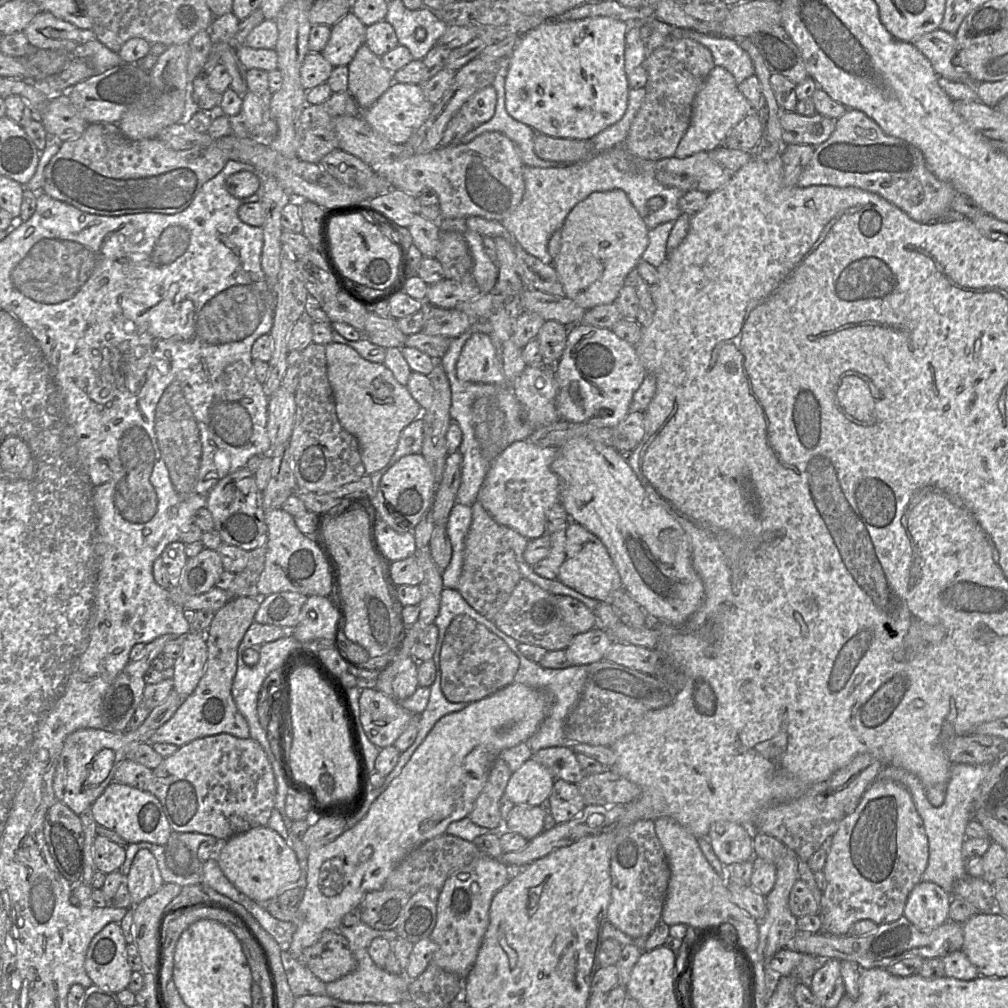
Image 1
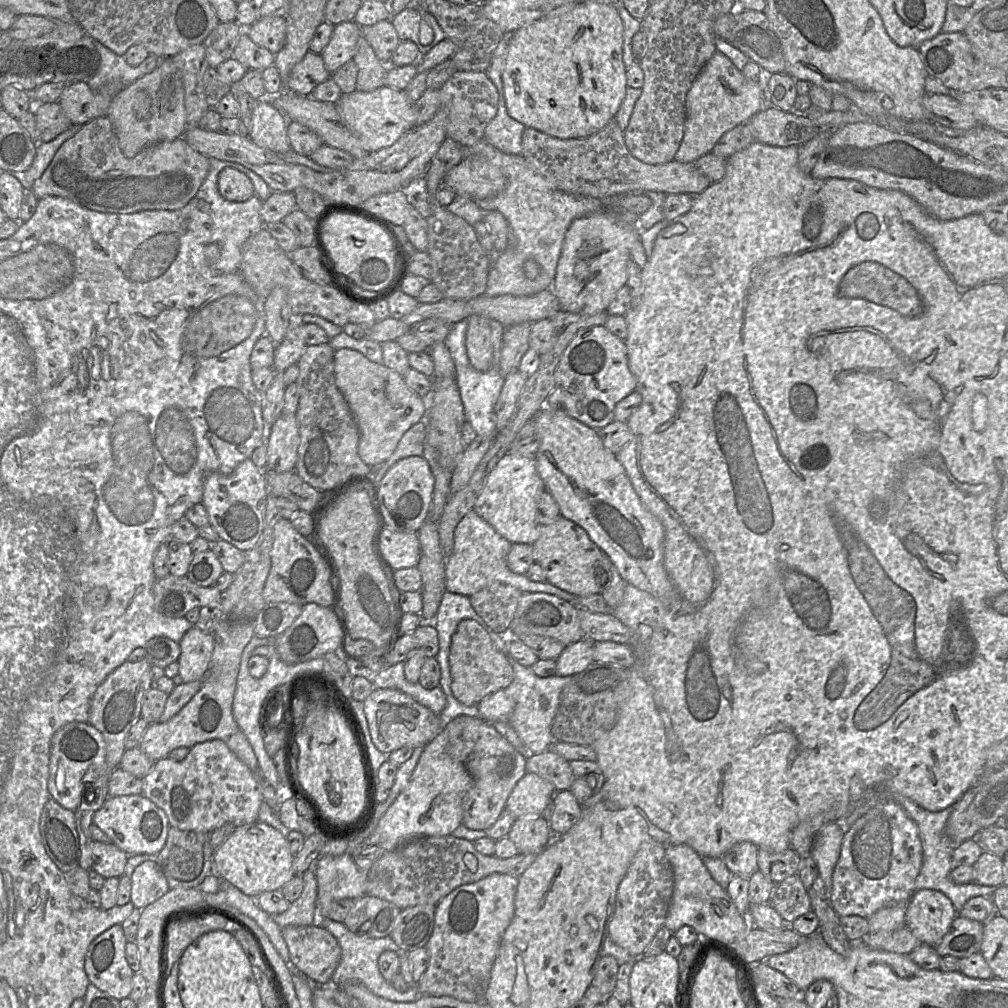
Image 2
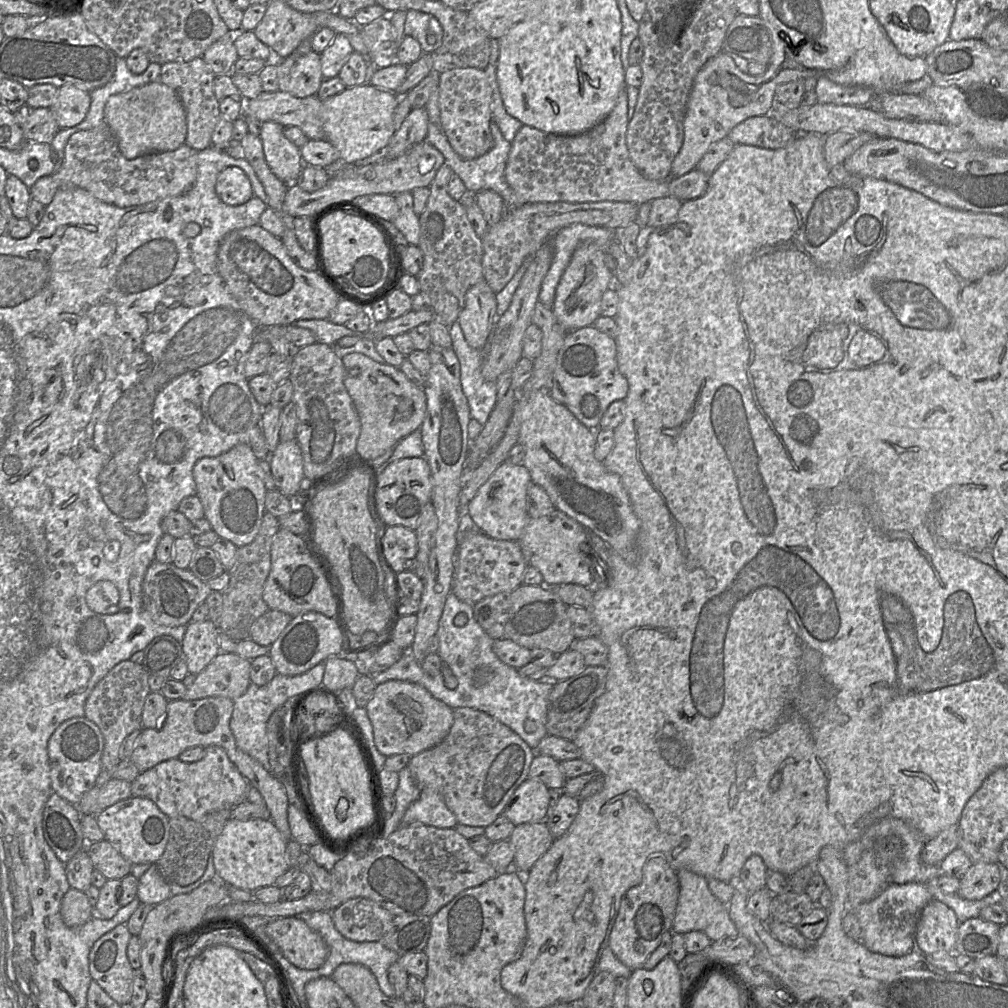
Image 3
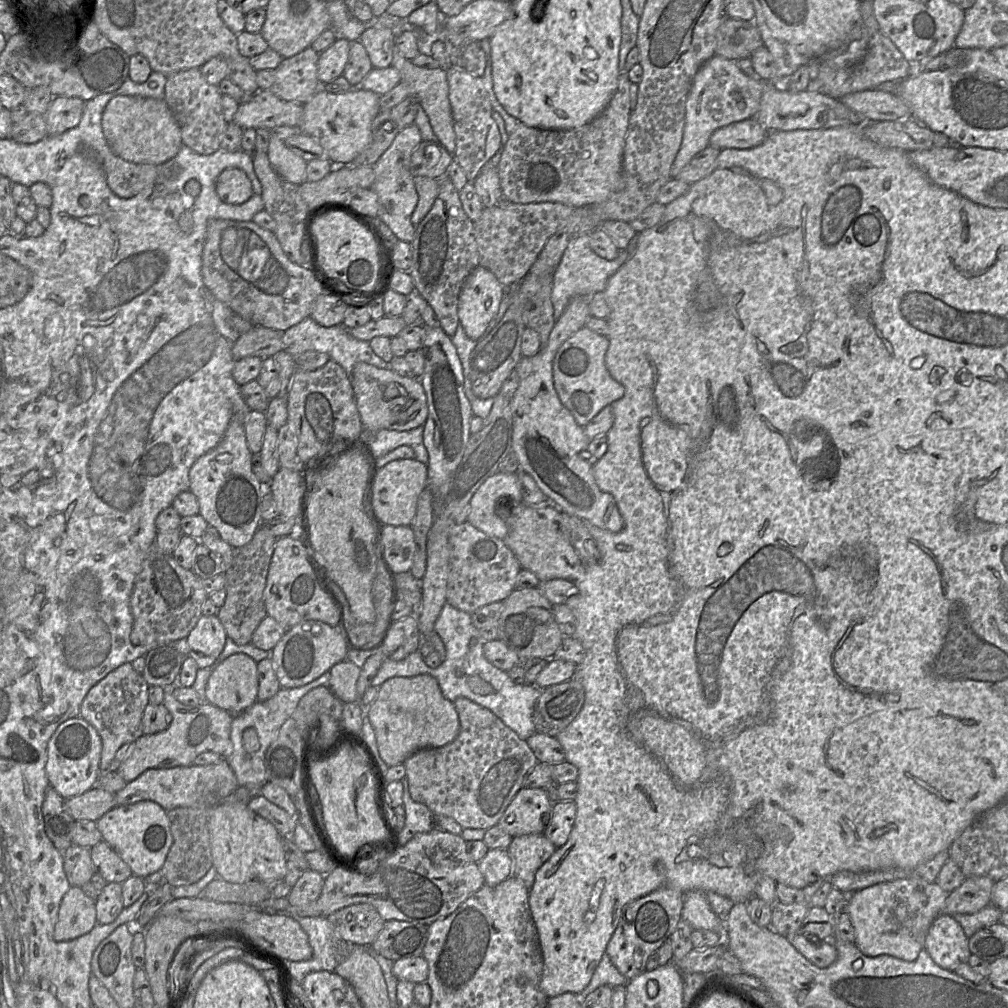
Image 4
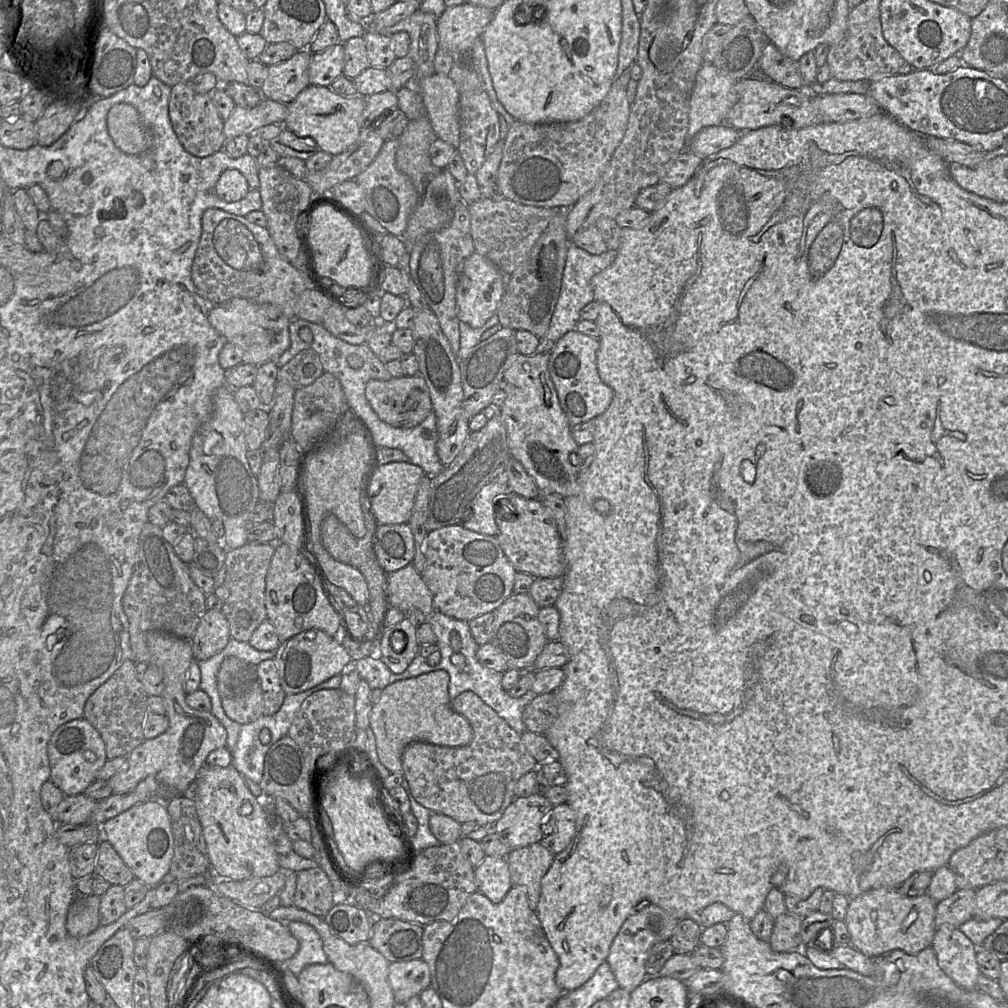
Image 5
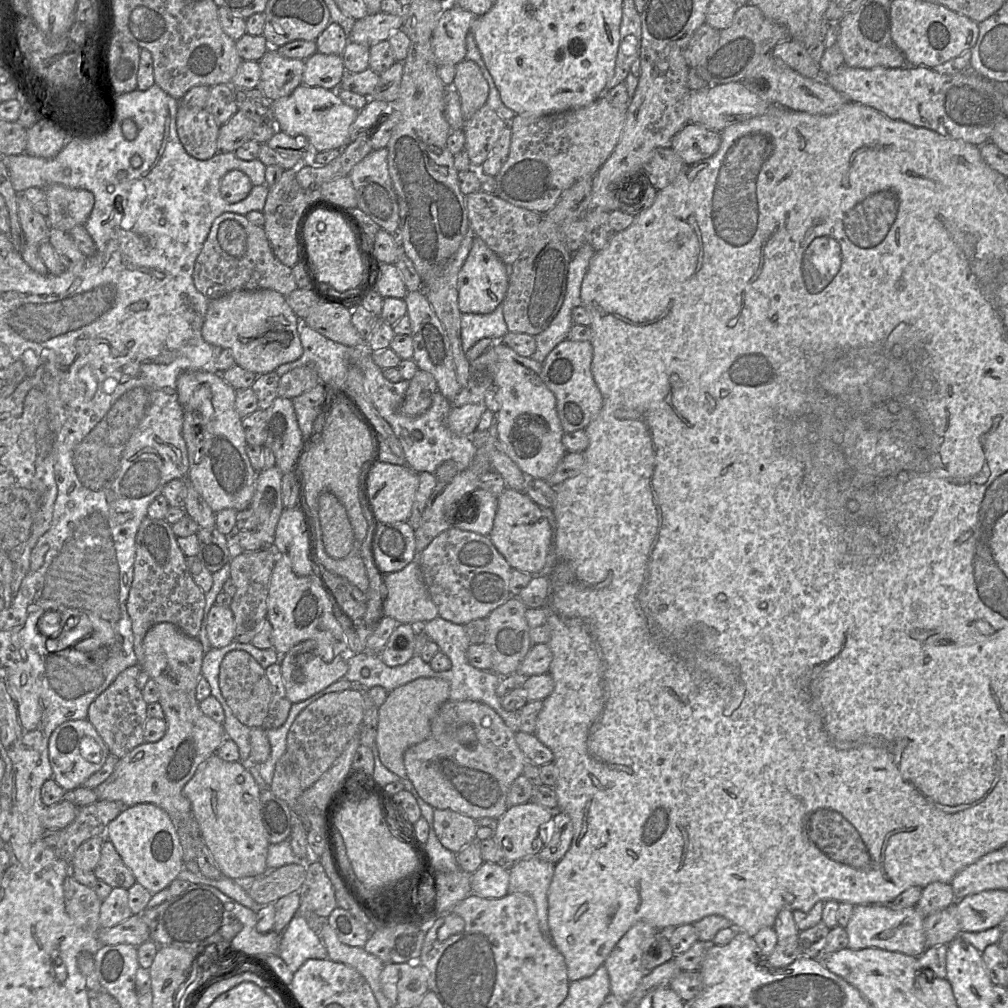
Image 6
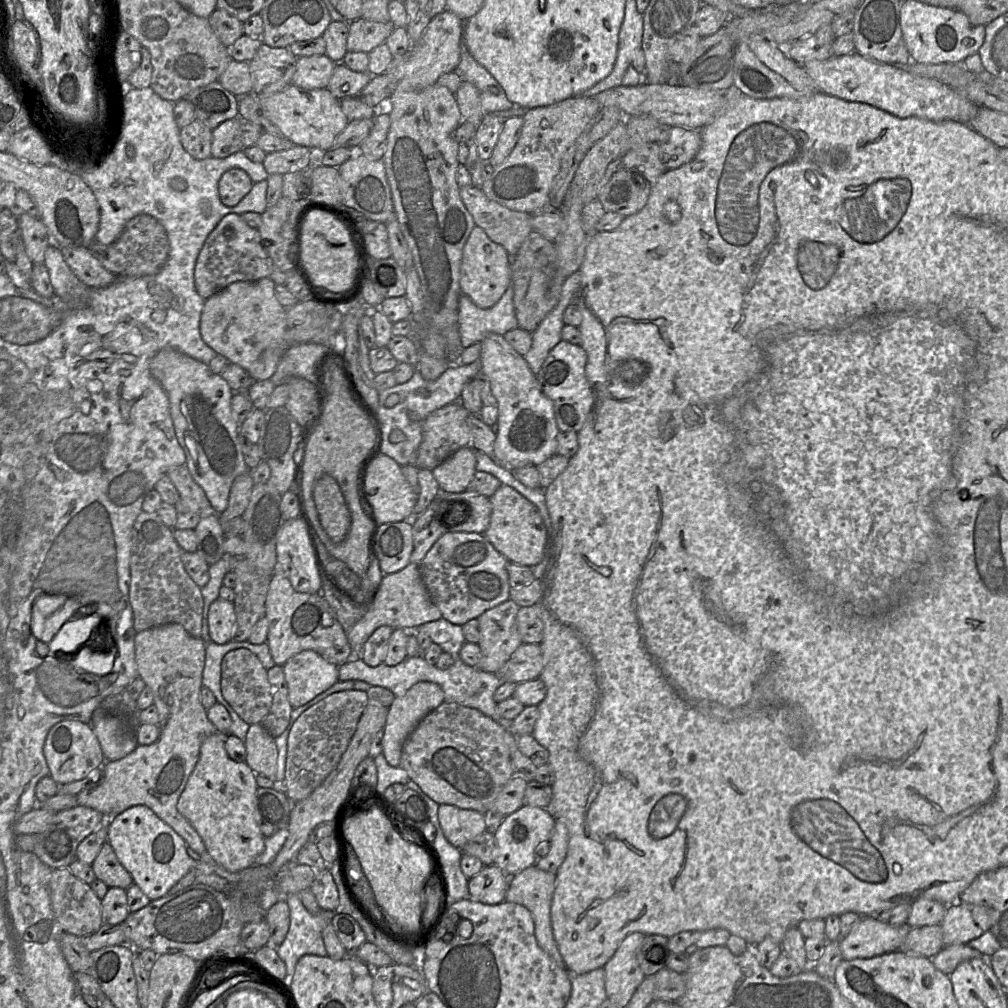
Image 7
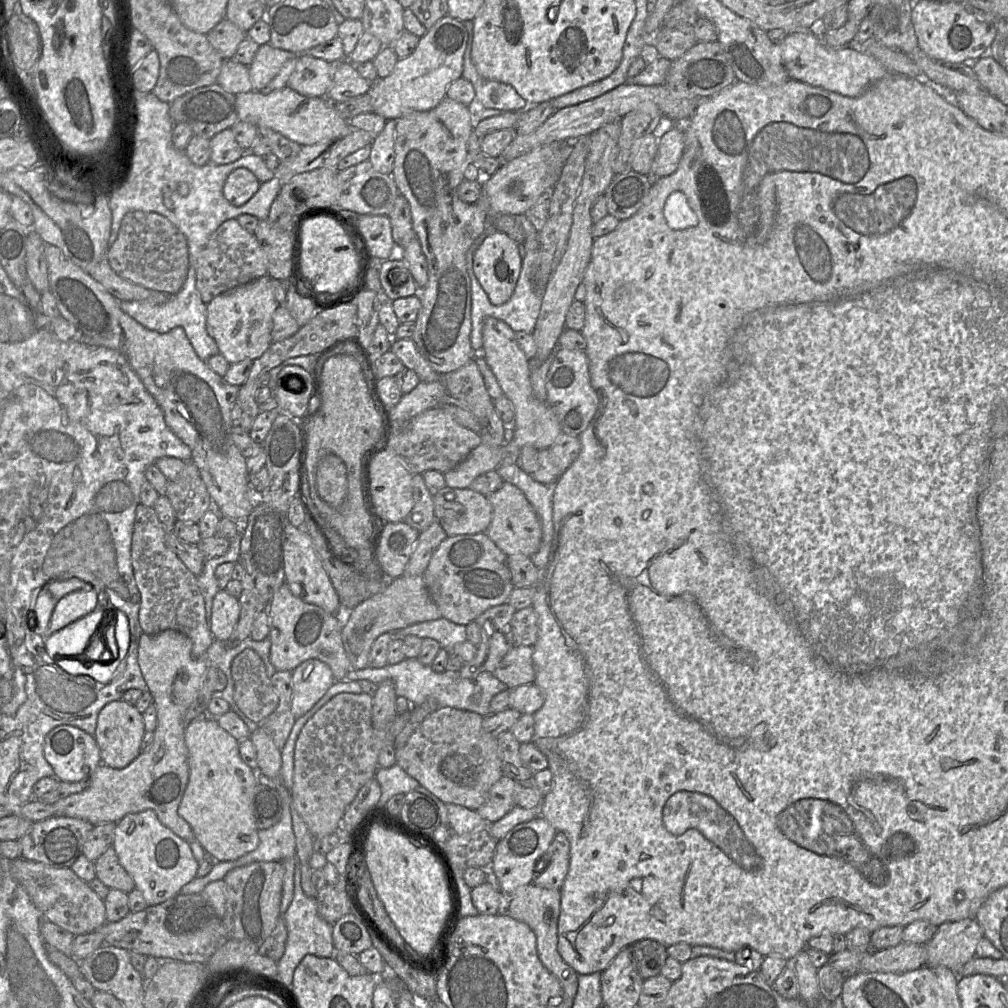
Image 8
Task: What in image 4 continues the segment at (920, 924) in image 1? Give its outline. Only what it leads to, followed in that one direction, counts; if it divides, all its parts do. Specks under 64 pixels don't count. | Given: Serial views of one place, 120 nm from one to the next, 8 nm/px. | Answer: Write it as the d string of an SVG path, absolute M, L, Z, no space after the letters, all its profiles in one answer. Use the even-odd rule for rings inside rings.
M940 913L931 924L924 948L940 967L954 971L960 963L967 963L971 952L968 937L952 915Z

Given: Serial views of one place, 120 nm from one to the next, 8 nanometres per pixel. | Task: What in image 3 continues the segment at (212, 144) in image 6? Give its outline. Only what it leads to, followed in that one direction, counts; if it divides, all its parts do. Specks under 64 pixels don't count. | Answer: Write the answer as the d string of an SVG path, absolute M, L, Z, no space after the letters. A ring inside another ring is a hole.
M202 57L188 62L167 62L161 65L159 81L172 88L177 94L185 110L187 135L185 144L196 151L212 146L212 134L222 117L219 102L213 90L216 75L206 65Z

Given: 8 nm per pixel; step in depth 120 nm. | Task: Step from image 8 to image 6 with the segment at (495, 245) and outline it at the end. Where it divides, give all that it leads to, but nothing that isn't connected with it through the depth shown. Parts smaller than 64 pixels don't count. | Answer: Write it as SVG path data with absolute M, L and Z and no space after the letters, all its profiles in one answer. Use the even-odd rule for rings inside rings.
M475 236L458 275L458 306L461 313L492 313L505 298L509 269L481 238Z

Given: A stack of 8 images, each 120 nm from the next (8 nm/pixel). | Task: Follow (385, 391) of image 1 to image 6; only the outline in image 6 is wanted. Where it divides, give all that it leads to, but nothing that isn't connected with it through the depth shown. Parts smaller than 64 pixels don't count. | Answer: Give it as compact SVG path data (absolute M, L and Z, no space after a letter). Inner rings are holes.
M418 369L409 380L409 386L400 405L400 412L410 417L422 415L432 404L434 394L438 391L434 376Z

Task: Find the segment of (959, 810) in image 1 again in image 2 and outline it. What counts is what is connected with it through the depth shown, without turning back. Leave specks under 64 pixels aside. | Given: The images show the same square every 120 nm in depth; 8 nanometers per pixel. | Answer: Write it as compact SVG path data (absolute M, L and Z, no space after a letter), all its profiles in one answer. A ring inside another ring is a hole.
M897 793L891 794L894 794L893 801L900 804L909 817L917 824L922 842L923 860L921 870L915 880L915 891L931 889L942 892L951 900L957 913L962 909L964 904L973 897L990 898L996 887L983 886L975 882L968 884L955 884L950 878L950 873L953 869L951 857L955 845L945 834L945 827L947 819L954 809L954 805L950 805L938 812L931 812L920 807L914 801L903 795Z

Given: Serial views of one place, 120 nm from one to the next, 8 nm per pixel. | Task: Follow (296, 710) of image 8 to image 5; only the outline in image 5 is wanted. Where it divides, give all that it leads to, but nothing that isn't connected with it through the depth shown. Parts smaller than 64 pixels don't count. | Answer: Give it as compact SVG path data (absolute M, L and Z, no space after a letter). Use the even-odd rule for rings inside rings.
M319 629L300 632L282 642L275 651L274 659L280 684L287 695L308 690L335 675L341 675L352 664L352 659L340 643L339 637L332 637Z

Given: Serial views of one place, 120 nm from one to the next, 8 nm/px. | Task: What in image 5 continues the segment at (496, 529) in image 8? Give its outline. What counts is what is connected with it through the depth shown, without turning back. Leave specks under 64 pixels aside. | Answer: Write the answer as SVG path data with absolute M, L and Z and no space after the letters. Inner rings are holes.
M515 493L499 501L496 512L497 539L516 572L536 578L562 577L566 570L564 549L557 524L551 511L539 498L529 499Z

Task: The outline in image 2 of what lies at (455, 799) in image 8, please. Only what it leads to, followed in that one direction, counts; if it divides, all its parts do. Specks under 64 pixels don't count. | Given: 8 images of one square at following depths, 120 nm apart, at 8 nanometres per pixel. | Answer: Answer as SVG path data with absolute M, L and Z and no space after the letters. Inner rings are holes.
M461 715L444 728L448 734L446 752L466 766L473 785L462 799L462 824L487 831L498 819L517 782L526 774L526 753L516 750L491 723L480 717Z

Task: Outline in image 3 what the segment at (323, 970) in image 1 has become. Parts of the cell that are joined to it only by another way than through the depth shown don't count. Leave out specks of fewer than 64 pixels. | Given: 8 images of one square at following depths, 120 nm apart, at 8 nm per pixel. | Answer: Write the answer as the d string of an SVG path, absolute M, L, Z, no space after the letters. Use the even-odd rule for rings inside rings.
M291 916L269 920L265 925L265 933L276 943L284 958L297 968L318 969L329 956L329 948L321 935L311 929L301 917Z

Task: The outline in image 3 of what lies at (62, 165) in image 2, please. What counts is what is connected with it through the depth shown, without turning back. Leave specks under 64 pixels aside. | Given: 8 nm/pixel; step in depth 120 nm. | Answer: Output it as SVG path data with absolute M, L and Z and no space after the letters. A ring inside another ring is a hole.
M105 122L90 130L72 134L64 148L58 171L40 177L29 189L31 198L48 205L61 187L78 187L95 198L120 208L143 205L156 200L177 197L186 193L197 176L197 153L186 144L167 152L145 154L134 159L125 158Z

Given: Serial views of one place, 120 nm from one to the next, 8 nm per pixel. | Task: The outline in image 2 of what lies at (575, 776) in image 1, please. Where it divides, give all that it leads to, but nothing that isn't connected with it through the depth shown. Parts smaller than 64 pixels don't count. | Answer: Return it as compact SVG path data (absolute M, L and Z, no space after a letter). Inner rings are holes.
M549 749L539 754L528 754L526 770L527 772L537 774L538 776L549 781L554 786L556 791L569 789L575 778L570 762Z

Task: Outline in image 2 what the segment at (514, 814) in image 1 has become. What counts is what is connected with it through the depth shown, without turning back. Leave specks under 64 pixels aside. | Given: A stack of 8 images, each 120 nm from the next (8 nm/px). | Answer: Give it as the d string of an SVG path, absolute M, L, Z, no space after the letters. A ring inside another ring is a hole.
M542 816L516 818L507 836L525 854L540 854L554 837Z

